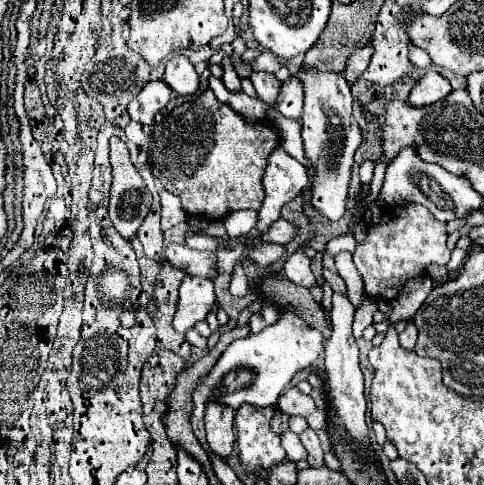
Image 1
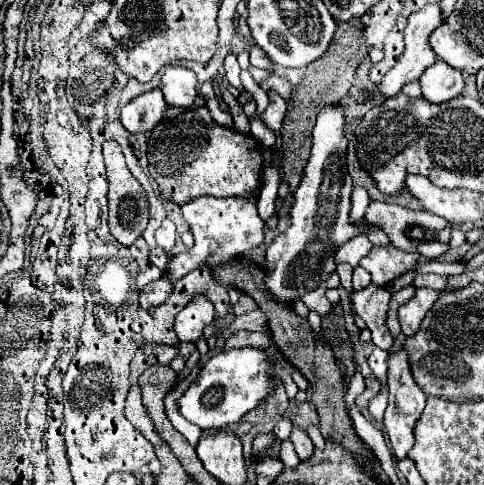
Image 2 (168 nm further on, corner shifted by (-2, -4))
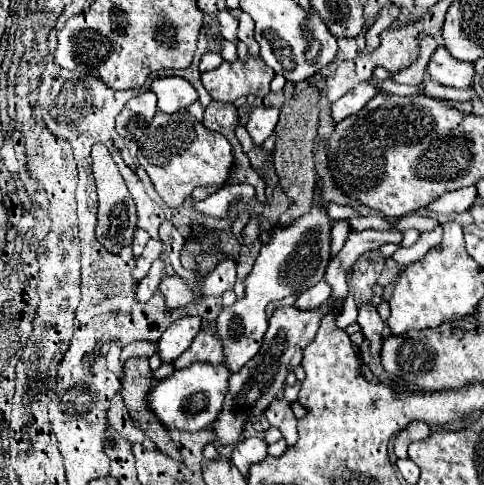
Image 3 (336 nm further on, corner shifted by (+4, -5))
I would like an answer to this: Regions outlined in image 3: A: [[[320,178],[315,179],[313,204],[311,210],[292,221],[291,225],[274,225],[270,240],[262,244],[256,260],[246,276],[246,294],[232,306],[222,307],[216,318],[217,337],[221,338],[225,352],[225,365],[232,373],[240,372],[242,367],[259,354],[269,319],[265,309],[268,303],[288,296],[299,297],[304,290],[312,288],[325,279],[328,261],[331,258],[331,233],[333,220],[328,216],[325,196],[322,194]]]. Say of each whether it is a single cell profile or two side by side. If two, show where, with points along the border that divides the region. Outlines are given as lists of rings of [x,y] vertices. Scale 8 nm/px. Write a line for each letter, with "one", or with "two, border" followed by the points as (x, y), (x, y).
A: one

